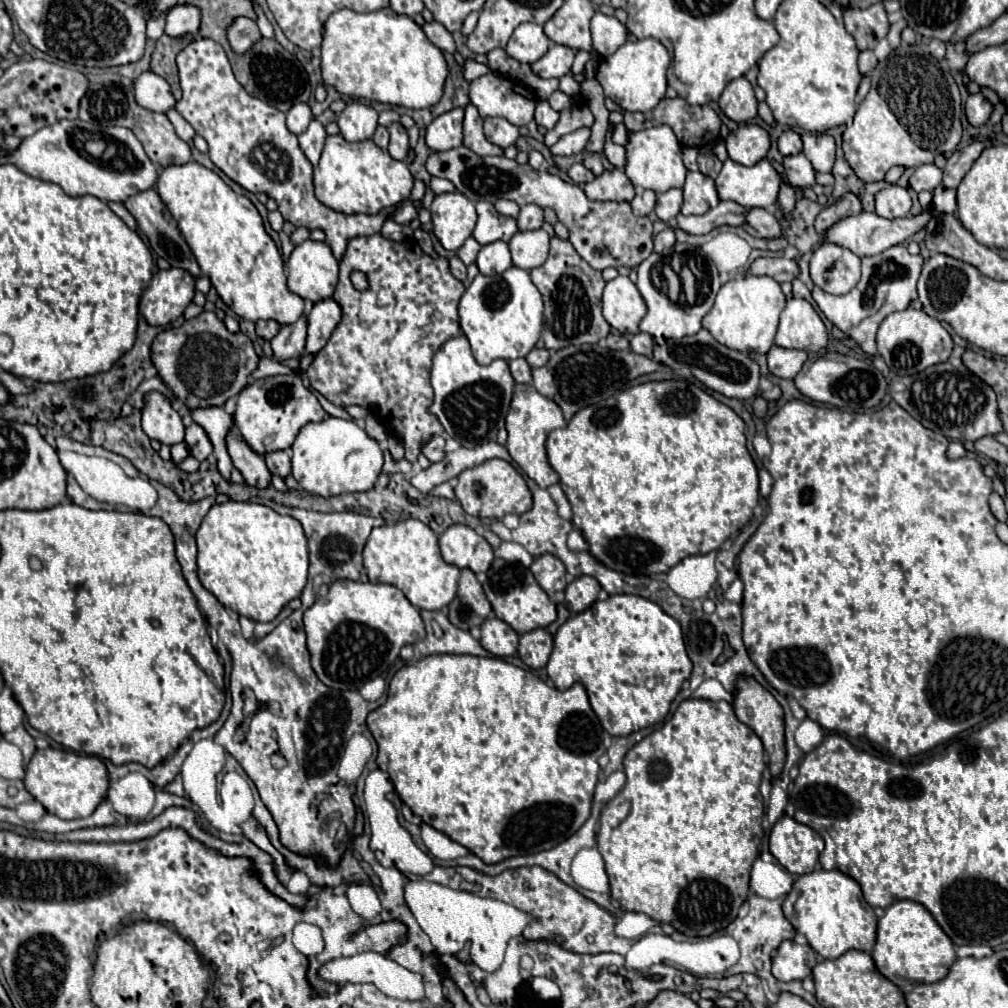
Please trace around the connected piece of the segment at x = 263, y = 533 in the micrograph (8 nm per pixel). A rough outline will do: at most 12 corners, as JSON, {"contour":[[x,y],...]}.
{"contour":[[215,504],[197,534],[201,584],[271,622],[307,584],[301,524]]}

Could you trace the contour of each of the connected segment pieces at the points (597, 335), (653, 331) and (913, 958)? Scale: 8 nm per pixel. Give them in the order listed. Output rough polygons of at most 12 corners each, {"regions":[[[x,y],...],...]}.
{"regions":[[[569,240],[531,270],[547,350],[599,342],[605,280]],[[653,252],[637,268],[649,308],[639,330],[653,338],[683,338],[701,330],[717,292],[681,306],[667,296],[663,266]],[[913,900],[885,908],[873,960],[889,980],[939,982],[951,938]]]}

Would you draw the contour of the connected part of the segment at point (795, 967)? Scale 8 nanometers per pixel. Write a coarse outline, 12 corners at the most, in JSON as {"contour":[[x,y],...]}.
{"contour":[[785,940],[773,958],[783,982],[811,976],[817,960],[807,944]]}

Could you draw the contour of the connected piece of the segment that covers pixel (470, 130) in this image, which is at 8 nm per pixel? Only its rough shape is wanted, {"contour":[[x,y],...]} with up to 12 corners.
{"contour":[[473,104],[465,108],[463,144],[479,156],[503,150],[483,134],[483,118]]}

